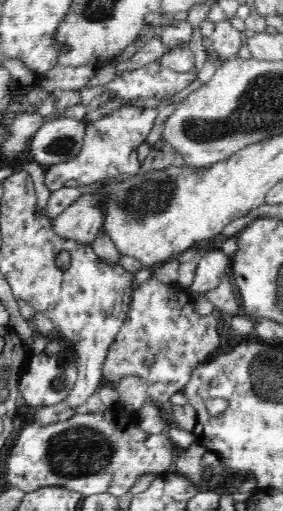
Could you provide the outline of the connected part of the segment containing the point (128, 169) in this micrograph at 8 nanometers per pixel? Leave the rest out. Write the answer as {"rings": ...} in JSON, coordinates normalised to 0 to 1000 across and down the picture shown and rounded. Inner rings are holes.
{"rings":[[[449,205],[346,235],[293,231],[300,264],[290,294],[233,317],[159,327],[163,368],[184,378],[226,366],[240,352],[269,352],[286,362],[318,362],[353,360],[389,348],[424,348],[438,342],[473,344],[498,327],[481,290],[509,282],[516,266],[530,262],[551,239],[551,227],[558,227],[558,213]]]}

